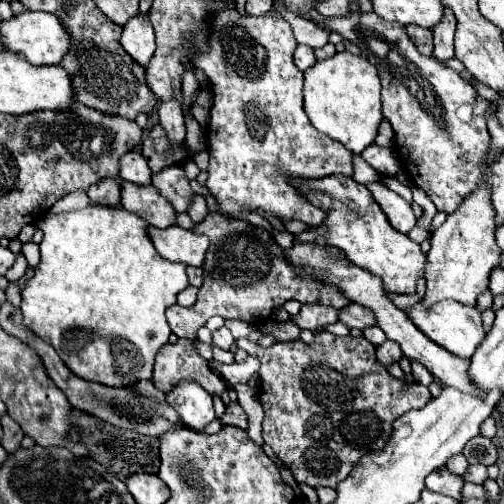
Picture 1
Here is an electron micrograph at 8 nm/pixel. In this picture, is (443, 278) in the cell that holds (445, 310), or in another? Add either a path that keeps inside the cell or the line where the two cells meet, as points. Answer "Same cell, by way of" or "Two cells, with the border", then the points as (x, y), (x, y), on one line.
Two cells, with the border (424, 299), (424, 303), (429, 308), (444, 299), (453, 299), (461, 304), (465, 304), (465, 306), (476, 307)

